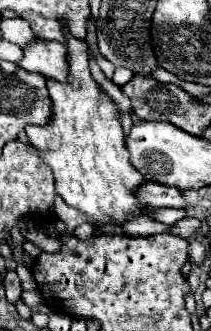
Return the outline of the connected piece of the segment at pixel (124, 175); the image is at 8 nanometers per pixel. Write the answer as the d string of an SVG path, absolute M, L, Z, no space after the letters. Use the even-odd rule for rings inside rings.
M66 29L66 33L64 33L64 37L66 37L66 49L68 49L68 79L66 79L64 83L60 83L60 81L56 81L56 79L48 79L48 93L50 93L50 99L52 99L52 119L50 119L44 127L32 127L32 125L28 125L28 127L26 127L26 133L28 133L30 143L32 143L36 149L42 151L42 159L50 165L52 175L54 175L56 193L58 193L70 207L76 207L78 211L82 211L82 213L86 213L86 215L98 219L98 221L110 217L116 225L124 225L126 221L130 221L130 219L134 219L134 217L138 217L138 215L142 213L142 205L138 203L134 191L136 191L136 187L138 187L140 183L144 183L144 177L142 177L142 175L132 167L132 163L130 163L130 153L128 153L128 149L126 149L126 145L124 145L124 131L122 131L120 117L118 117L118 105L100 89L100 85L94 81L94 77L92 77L92 73L90 73L90 65L88 65L88 45L86 45L86 41L72 37L72 35L68 33L68 29Z

